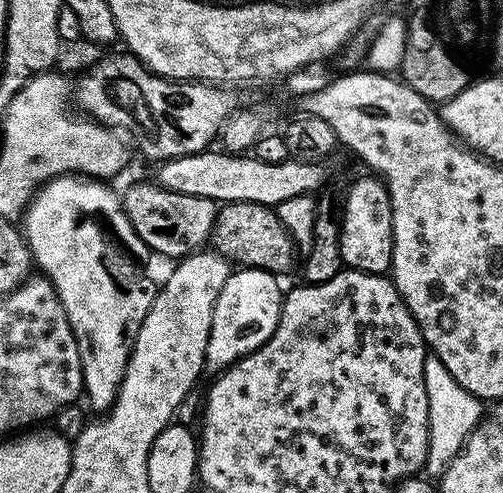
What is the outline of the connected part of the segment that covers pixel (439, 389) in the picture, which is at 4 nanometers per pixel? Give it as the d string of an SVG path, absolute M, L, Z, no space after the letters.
M429 355L425 359L425 395L429 395L429 451L427 452L427 463L425 466L428 474L441 475L449 467L453 458L463 450L463 445L469 439L469 435L484 420L484 402L474 397L453 375L441 359Z

